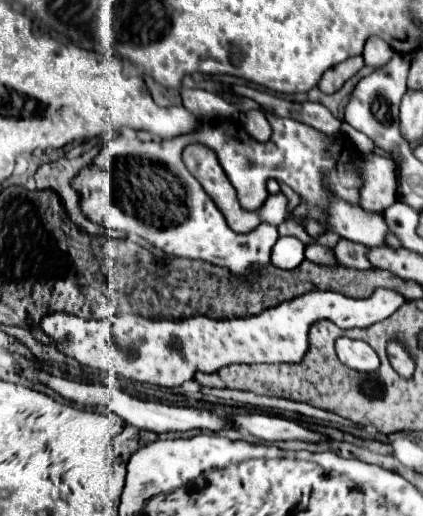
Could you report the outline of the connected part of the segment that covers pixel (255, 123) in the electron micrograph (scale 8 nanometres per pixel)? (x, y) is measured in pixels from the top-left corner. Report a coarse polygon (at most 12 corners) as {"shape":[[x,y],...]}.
{"shape":[[260,110],[240,114],[244,130],[268,142],[272,128]]}

